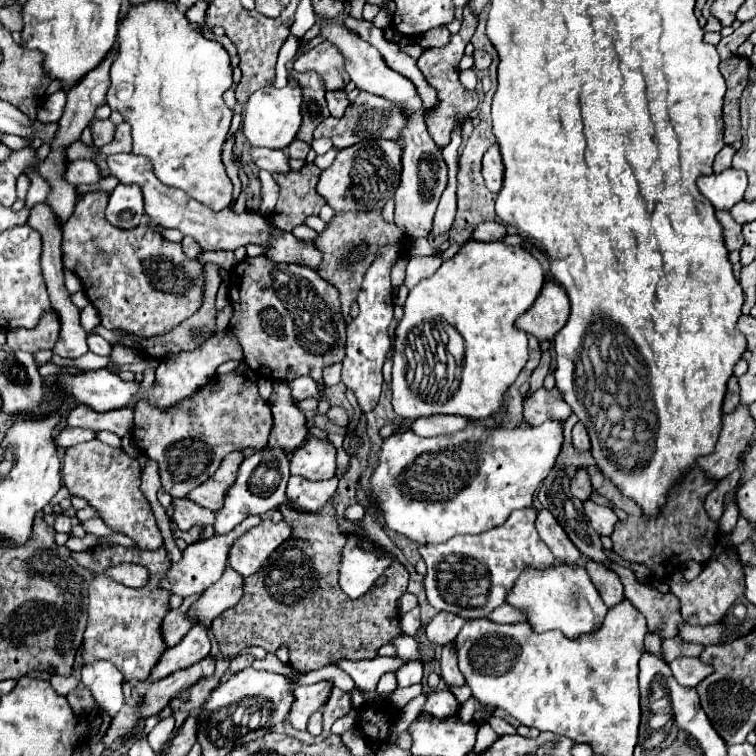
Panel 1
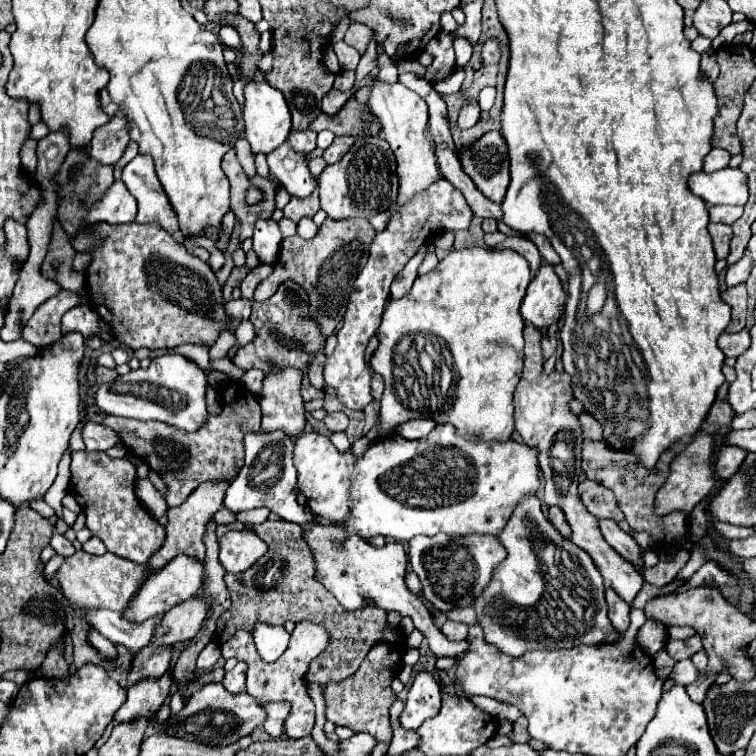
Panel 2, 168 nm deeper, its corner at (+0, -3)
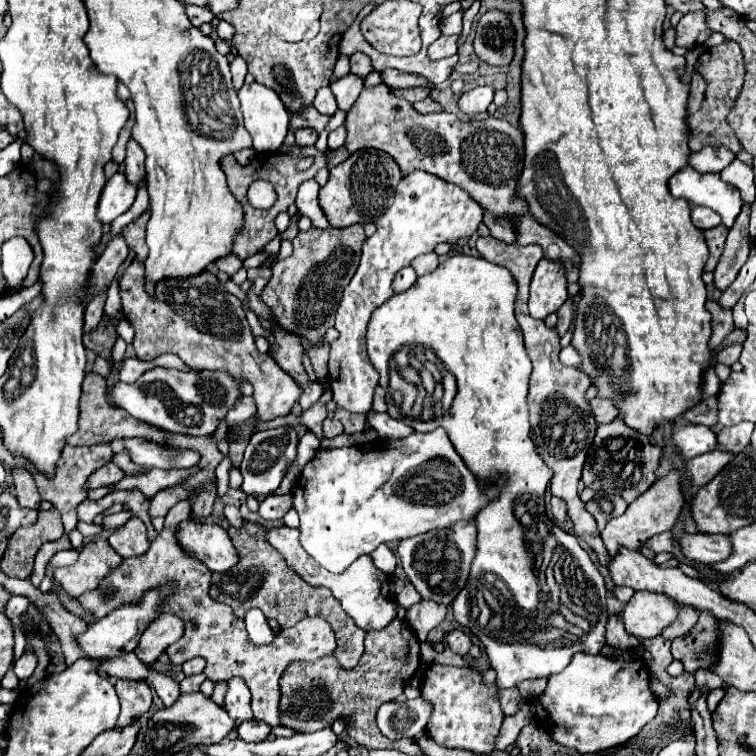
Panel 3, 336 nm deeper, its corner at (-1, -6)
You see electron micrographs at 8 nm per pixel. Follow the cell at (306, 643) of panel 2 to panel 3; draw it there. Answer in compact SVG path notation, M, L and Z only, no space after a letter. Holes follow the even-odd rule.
M188 500L178 502L168 514L164 530L156 536L156 540L150 544L150 548L142 556L124 558L122 564L118 564L110 574L106 574L98 590L84 592L76 598L76 602L88 610L96 620L104 618L108 612L116 610L122 604L136 604L142 600L142 596L148 590L158 590L162 586L174 584L172 598L164 600L160 606L160 612L176 614L184 622L184 634L182 638L168 646L166 654L170 656L172 664L184 664L188 658L202 656L206 660L206 672L208 678L218 682L228 682L234 676L240 676L246 686L252 692L252 710L254 718L260 722L266 722L268 726L280 724L280 674L284 672L284 666L294 660L316 660L326 654L332 654L336 648L336 638L328 626L328 622L320 618L304 618L292 628L282 628L278 636L266 644L266 646L254 646L254 642L248 640L244 620L238 620L230 606L224 606L208 596L210 590L210 572L208 568L200 566L194 558L184 556L184 550L176 544L176 524L190 518L192 504Z

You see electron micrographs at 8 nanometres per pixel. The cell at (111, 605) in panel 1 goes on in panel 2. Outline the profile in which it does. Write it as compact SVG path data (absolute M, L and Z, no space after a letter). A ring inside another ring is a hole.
M77 551L75 555L67 557L65 563L57 569L55 573L59 585L63 587L63 595L69 601L75 617L73 617L73 629L71 629L71 641L73 641L73 649L75 649L75 667L83 667L87 663L105 667L107 671L113 669L123 669L123 671L131 671L131 661L133 661L133 653L127 651L127 647L117 645L117 655L107 659L103 657L99 651L95 651L95 647L89 643L89 629L91 623L87 621L85 613L87 609L113 609L123 613L129 605L133 595L141 589L141 585L145 583L145 579L149 577L149 569L147 563L139 565L139 563L131 563L129 559L117 557L113 553L105 553L101 557L97 555L89 555L85 551Z

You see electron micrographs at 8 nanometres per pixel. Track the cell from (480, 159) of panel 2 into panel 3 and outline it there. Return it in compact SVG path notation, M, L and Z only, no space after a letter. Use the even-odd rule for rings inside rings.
M380 82L376 86L364 88L354 102L352 110L346 116L346 128L348 128L348 138L346 138L346 148L348 152L356 152L360 148L376 148L386 152L388 156L394 158L394 162L400 166L402 172L412 172L412 170L424 170L428 174L434 174L442 178L444 182L452 182L460 186L472 200L476 200L482 210L484 210L484 224L490 228L490 236L514 244L518 234L514 230L514 216L522 214L520 210L528 210L528 202L518 196L516 186L518 178L522 174L524 166L524 134L520 128L508 124L506 120L498 118L482 118L482 120L472 120L472 122L462 122L450 112L432 112L432 114L420 114L414 110L410 102L404 98L396 98L390 88Z

